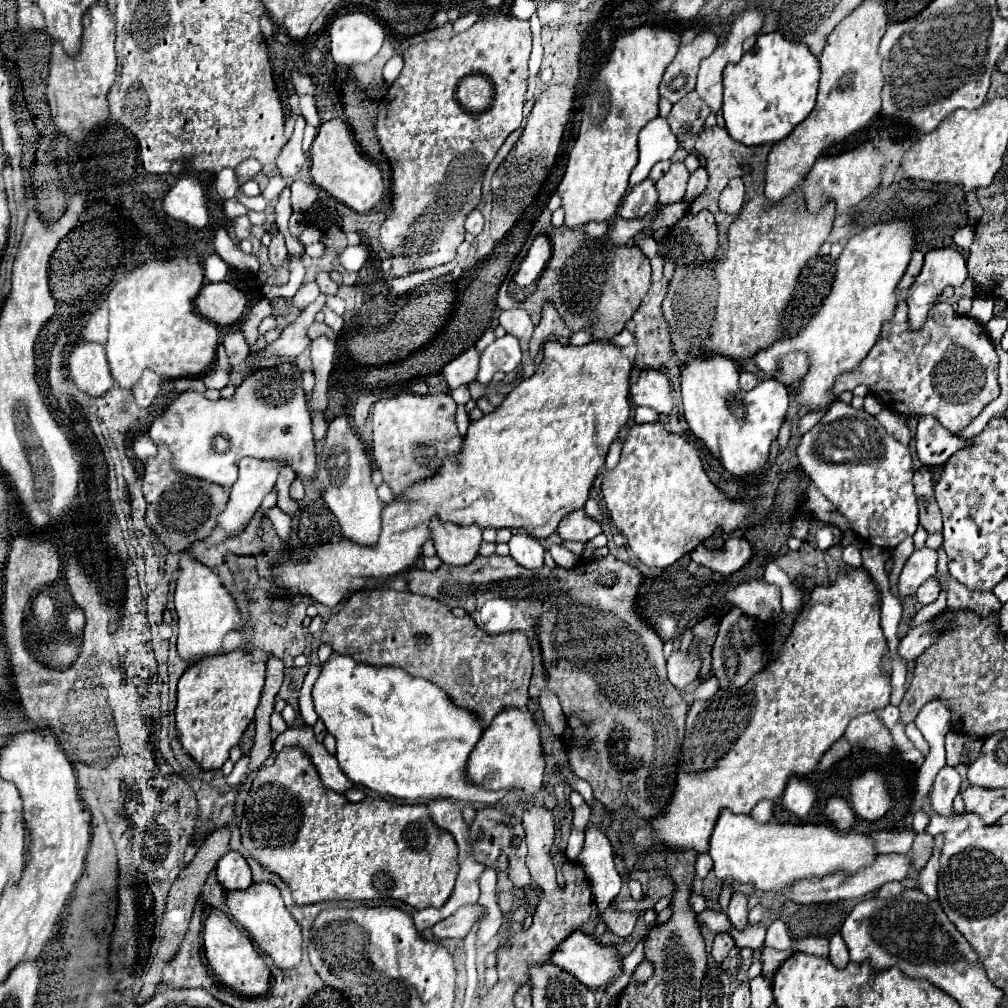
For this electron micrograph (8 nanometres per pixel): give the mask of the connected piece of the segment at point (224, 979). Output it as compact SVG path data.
M209 908L207 912L207 920L203 924L203 948L207 964L223 988L245 998L265 996L269 992L271 972L267 964L263 962L261 954L253 948L251 940L245 934L241 934L241 930L229 920L229 916L221 908Z

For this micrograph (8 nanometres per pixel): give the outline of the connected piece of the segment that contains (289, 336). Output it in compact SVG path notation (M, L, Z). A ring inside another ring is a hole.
M320 294L315 301L299 314L299 318L297 318L293 324L289 324L289 326L281 332L281 336L279 336L273 344L269 344L269 346L263 348L261 356L265 356L265 358L267 358L267 356L273 356L273 354L299 356L299 354L309 346L309 342L311 342L311 340L307 338L307 334L305 334L305 328L307 328L311 322L315 321L317 312L325 305L326 295Z

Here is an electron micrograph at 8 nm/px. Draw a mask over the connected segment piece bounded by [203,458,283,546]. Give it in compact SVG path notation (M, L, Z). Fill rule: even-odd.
M243 458L239 462L239 478L231 488L229 494L229 502L227 508L217 516L217 526L213 528L211 536L207 536L203 542L207 546L215 546L221 544L227 538L237 538L239 534L245 532L249 520L253 518L255 510L261 506L263 498L273 490L275 480L277 480L277 468L283 466L283 462L275 462L275 460L257 460L257 458Z

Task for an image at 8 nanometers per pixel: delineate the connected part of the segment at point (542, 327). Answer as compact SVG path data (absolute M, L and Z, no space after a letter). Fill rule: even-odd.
M545 302L543 304L543 312L541 312L541 322L535 326L535 332L531 336L531 342L529 342L529 354L535 358L539 348L545 344L545 340L549 338L557 338L557 336L565 336L569 338L571 332L569 328L563 324L559 312L555 310L555 306L551 302Z

